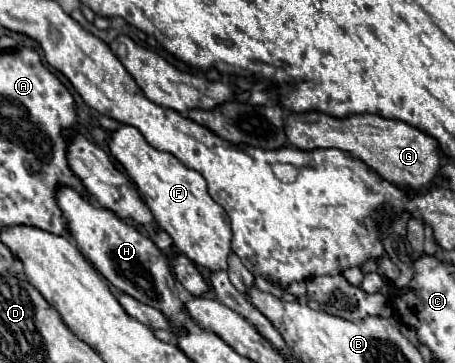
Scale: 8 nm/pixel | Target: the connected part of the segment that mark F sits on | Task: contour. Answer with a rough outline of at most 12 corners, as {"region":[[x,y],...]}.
{"region":[[119,125],[111,155],[193,263],[227,269],[231,227],[201,173]]}

